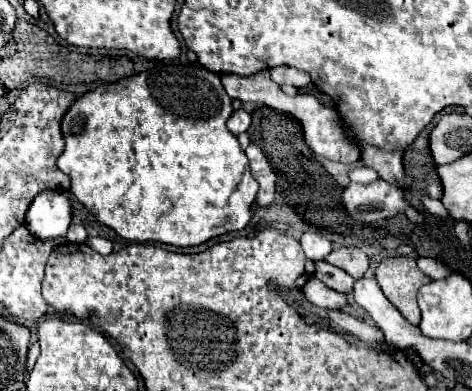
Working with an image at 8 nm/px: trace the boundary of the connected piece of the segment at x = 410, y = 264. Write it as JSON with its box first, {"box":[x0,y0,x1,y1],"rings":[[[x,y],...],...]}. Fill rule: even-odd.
{"box":[376,255,430,325],"rings":[[[408,255],[386,257],[376,265],[376,281],[380,283],[388,301],[404,315],[412,325],[420,323],[420,309],[416,303],[416,291],[428,283],[430,277],[416,267],[416,259]]]}

